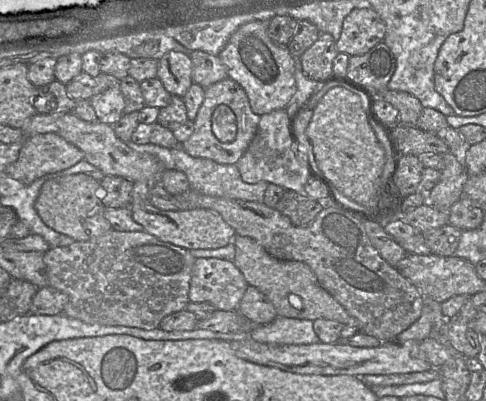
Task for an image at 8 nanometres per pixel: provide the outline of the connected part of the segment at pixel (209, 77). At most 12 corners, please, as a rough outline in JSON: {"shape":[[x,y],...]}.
{"shape":[[190,53],[192,80],[207,88],[228,77],[219,56]]}

